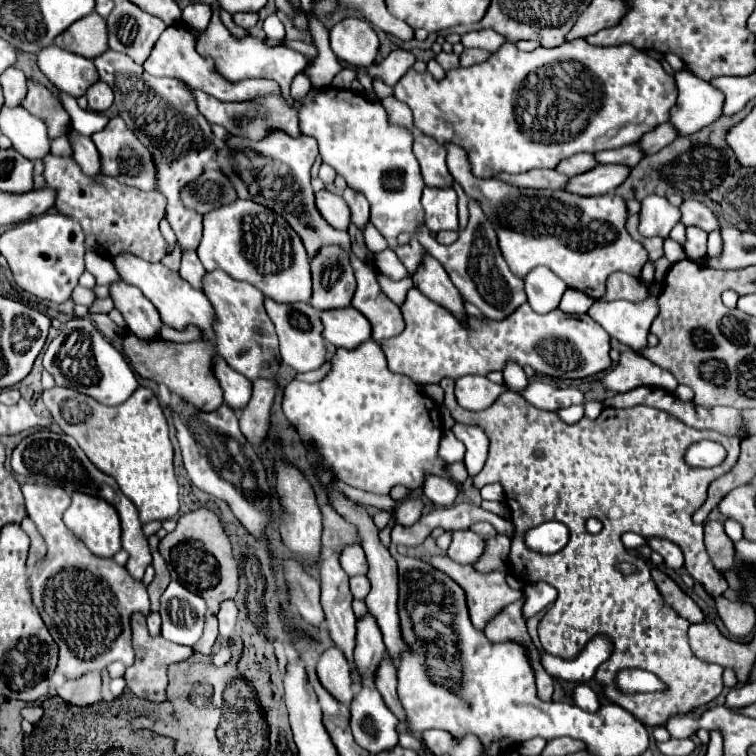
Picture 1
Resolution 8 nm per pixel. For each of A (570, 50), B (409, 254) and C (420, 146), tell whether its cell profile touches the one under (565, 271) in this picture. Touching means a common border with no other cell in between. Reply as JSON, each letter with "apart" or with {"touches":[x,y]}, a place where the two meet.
{"A":{"touches":[468,162]},"B":"apart","C":{"touches":[447,166]}}

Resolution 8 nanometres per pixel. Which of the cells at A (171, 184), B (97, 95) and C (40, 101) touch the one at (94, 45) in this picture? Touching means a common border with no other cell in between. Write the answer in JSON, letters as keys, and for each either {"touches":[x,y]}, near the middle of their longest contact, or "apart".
{"A":{"touches":[100,54]},"B":"apart","C":"apart"}

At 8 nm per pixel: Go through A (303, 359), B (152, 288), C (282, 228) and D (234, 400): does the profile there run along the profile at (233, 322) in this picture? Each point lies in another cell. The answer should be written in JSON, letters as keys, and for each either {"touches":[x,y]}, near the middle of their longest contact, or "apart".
{"A":{"touches":[274,330]},"B":{"touches":[213,311]},"C":{"touches":[238,280]},"D":{"touches":[234,368]}}

